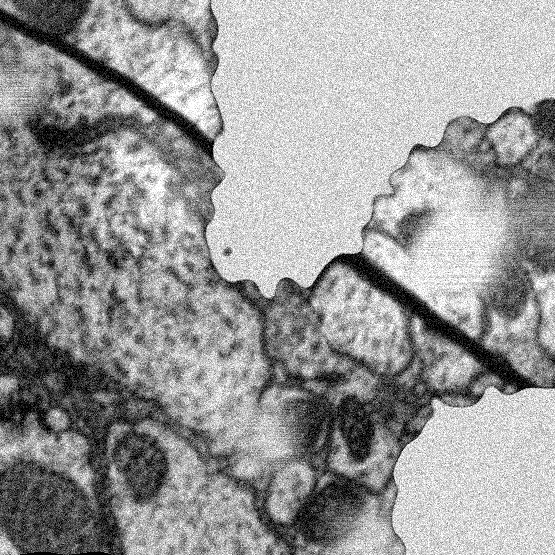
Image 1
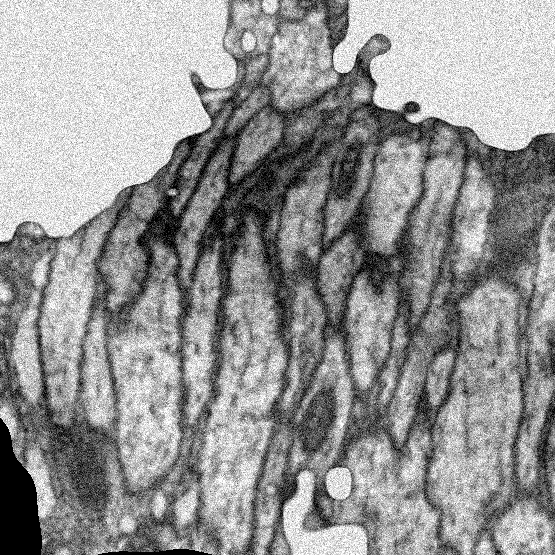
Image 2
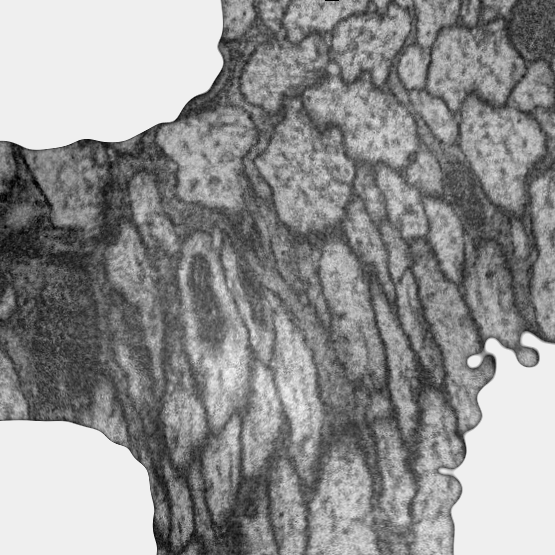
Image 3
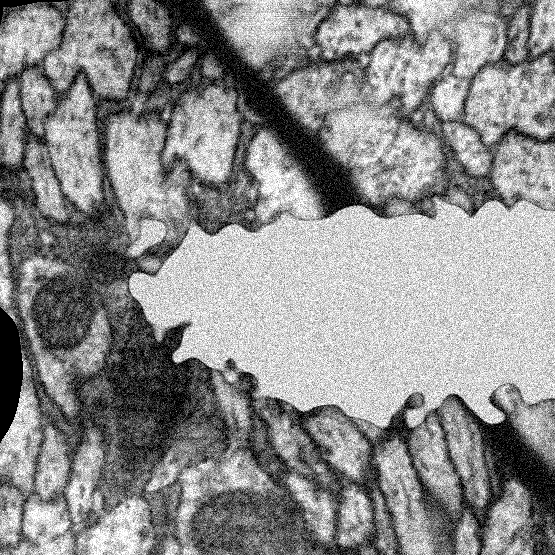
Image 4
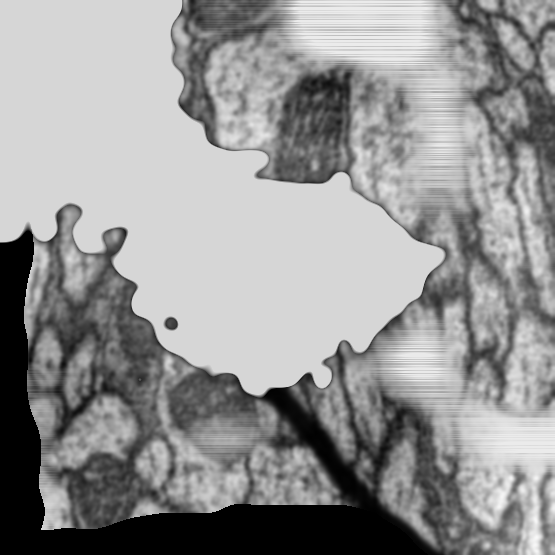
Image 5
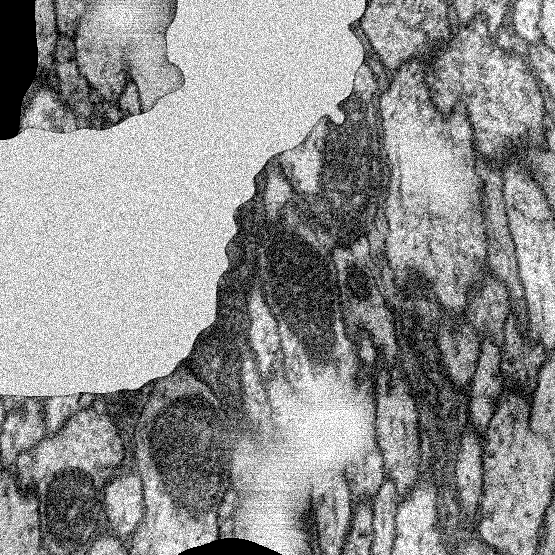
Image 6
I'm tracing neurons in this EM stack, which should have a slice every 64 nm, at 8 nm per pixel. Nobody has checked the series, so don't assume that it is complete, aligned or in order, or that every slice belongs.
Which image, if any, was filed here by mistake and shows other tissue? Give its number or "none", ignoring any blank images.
1

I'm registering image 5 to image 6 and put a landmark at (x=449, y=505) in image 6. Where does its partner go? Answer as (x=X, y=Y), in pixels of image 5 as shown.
(x=426, y=490)

